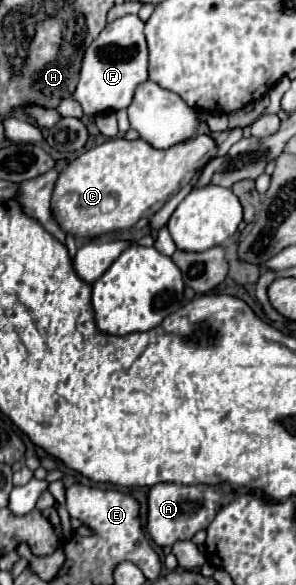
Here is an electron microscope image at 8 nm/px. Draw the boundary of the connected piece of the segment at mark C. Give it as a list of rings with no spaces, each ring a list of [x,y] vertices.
[[[209,133],[189,137],[189,141],[181,141],[181,145],[169,149],[153,149],[153,145],[141,137],[133,141],[125,137],[109,139],[73,159],[69,167],[61,171],[51,197],[53,217],[63,231],[85,239],[129,229],[141,217],[157,213],[217,151],[219,145]]]

